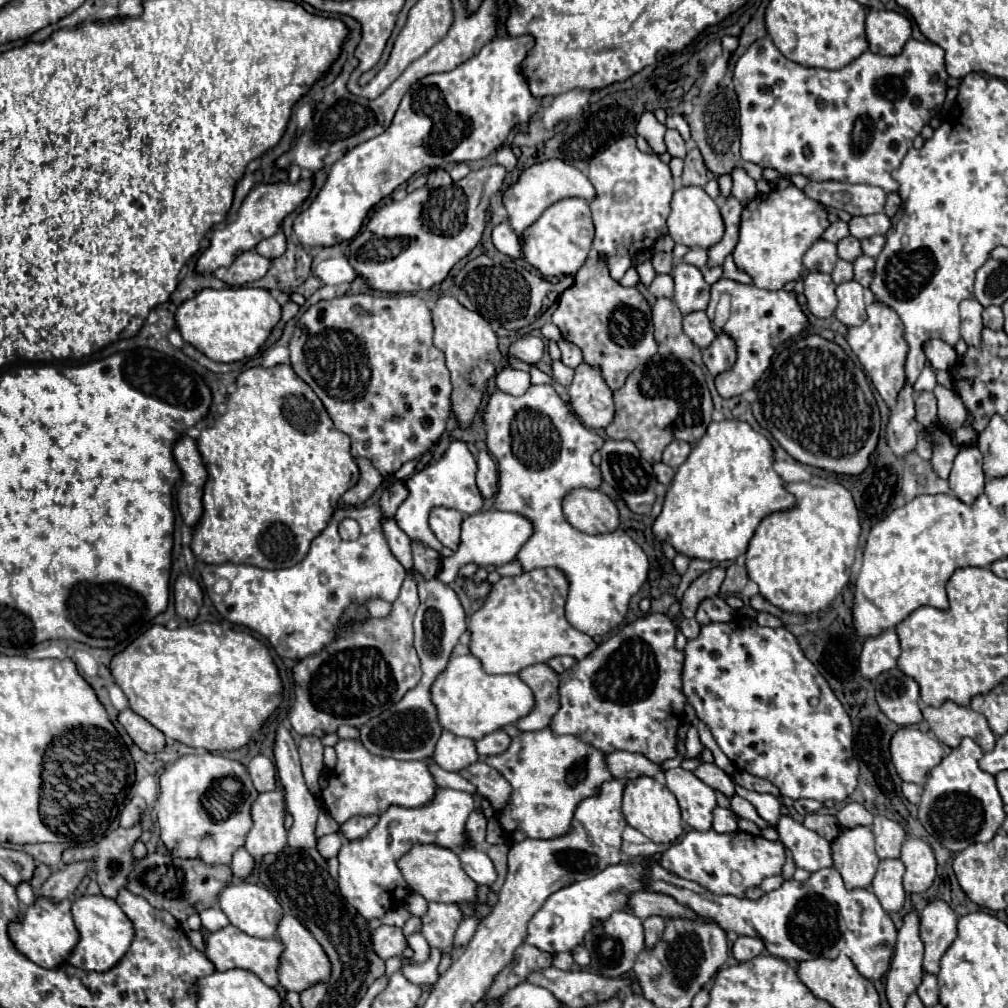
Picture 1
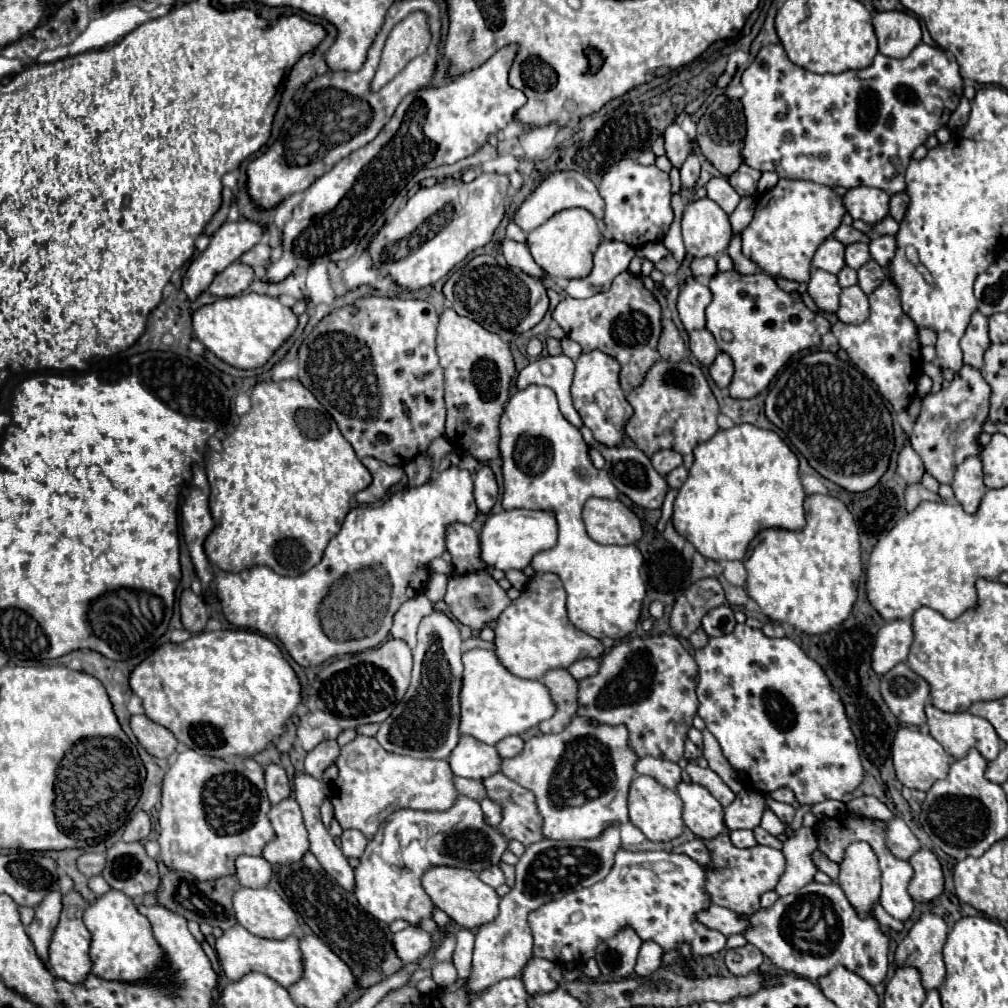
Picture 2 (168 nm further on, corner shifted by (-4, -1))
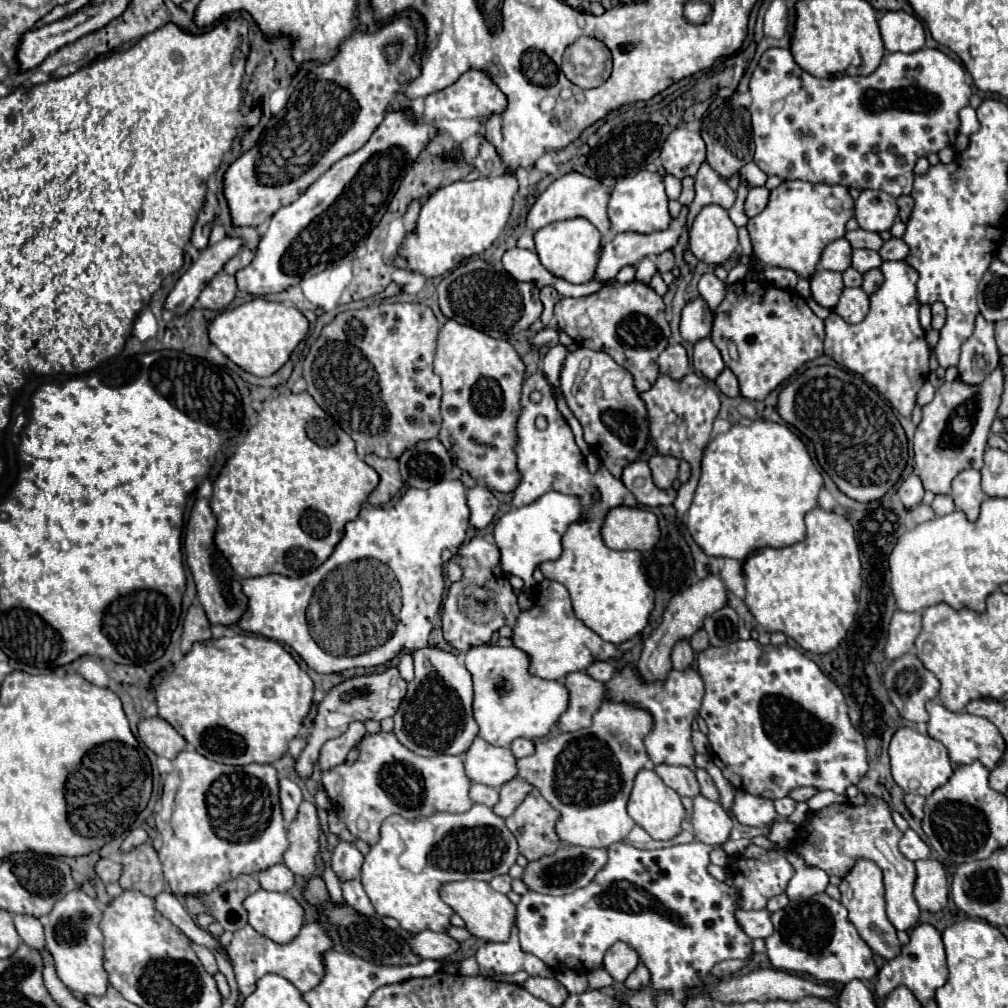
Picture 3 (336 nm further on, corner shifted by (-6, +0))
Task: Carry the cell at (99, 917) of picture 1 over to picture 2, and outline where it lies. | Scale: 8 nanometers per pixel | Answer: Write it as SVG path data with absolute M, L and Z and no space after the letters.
M109 890L83 910L83 922L91 932L91 972L105 980L141 982L153 970L163 966L163 950L153 938L149 920L139 914L135 902L119 890Z

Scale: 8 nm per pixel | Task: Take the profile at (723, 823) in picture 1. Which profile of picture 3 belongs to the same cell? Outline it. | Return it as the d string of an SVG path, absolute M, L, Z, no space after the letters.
M737 791L735 803L733 803L733 817L739 823L749 825L749 827L765 827L771 821L775 821L779 815L771 799L749 795L745 791Z

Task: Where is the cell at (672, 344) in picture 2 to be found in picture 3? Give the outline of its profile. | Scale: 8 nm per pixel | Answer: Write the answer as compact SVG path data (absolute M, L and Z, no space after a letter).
M671 345L659 355L657 365L659 365L659 371L663 375L669 375L671 379L679 381L679 379L683 379L689 373L687 351L681 345Z

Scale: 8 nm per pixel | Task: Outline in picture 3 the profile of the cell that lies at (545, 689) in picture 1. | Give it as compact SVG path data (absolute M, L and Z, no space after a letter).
M577 671L565 677L565 687L569 689L571 699L569 699L569 709L559 719L559 729L579 731L581 727L589 727L591 717L605 701L607 685L593 679L585 671Z

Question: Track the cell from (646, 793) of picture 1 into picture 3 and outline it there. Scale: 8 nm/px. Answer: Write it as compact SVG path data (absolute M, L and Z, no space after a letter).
M641 769L637 773L627 811L633 821L643 827L653 839L673 839L677 833L681 833L681 821L685 817L681 797L671 787L667 787L653 769Z

